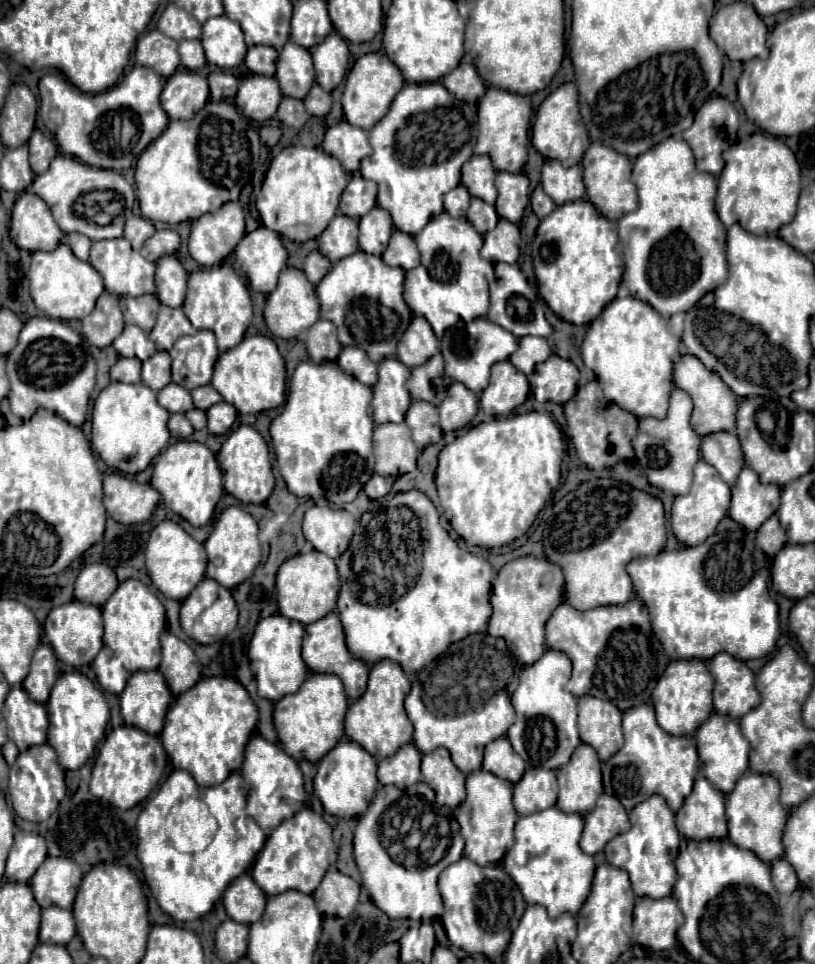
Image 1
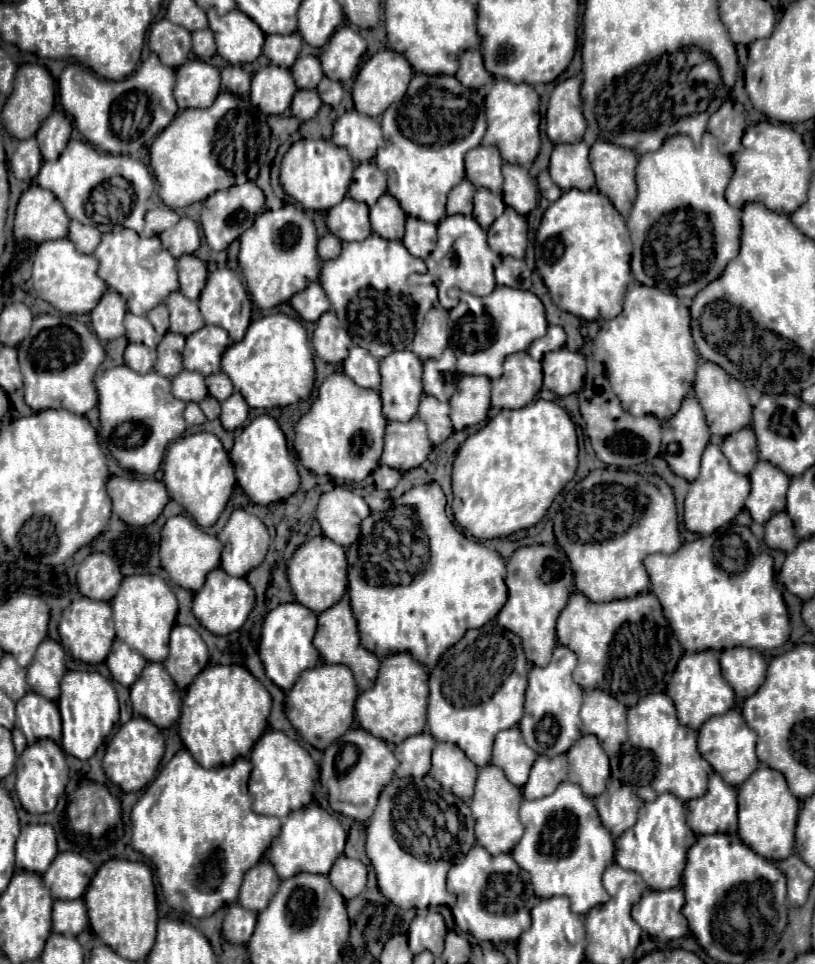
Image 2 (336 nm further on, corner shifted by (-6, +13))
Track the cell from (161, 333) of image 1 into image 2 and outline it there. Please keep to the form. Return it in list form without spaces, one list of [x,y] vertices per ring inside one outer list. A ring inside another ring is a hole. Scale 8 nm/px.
[[[172,292],[172,296],[166,300],[166,306],[170,310],[170,332],[188,336],[204,326],[204,318],[196,300],[188,300],[180,292]]]

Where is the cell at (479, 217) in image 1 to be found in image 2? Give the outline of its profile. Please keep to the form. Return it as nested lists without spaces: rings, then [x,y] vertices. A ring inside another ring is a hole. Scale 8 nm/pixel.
[[[478,188],[474,196],[474,218],[486,230],[506,209],[502,196],[486,188]]]

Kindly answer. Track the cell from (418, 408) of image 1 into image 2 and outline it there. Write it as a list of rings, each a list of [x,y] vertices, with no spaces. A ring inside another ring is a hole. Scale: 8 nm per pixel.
[[[424,394],[420,398],[420,408],[418,408],[418,418],[426,422],[428,426],[428,438],[432,444],[442,444],[452,432],[452,422],[450,422],[450,408],[448,402],[440,402],[434,396]]]

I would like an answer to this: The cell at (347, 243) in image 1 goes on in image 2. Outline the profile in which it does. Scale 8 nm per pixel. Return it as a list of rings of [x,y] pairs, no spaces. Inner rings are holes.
[[[348,196],[328,210],[326,224],[328,230],[342,242],[360,242],[372,234],[368,222],[368,206]]]

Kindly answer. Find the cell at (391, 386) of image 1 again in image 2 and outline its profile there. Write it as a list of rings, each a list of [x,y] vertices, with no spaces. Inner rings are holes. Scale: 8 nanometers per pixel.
[[[392,352],[380,360],[382,412],[388,420],[410,420],[422,396],[422,360],[410,352]]]

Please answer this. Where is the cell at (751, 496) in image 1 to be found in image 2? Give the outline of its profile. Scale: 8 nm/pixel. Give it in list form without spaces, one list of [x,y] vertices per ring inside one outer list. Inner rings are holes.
[[[758,460],[750,472],[750,494],[746,498],[746,510],[754,522],[768,522],[776,512],[784,510],[784,492],[790,478],[766,460]]]

